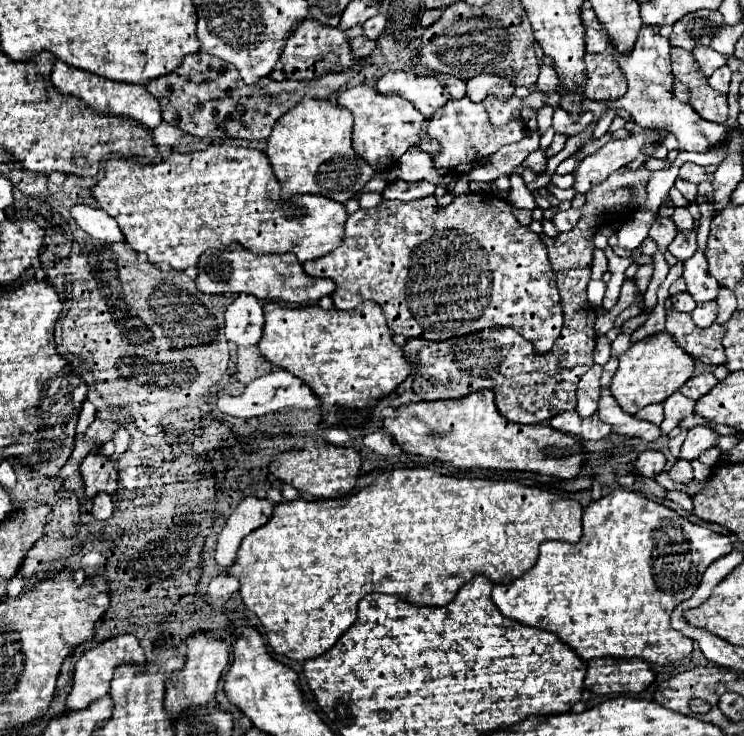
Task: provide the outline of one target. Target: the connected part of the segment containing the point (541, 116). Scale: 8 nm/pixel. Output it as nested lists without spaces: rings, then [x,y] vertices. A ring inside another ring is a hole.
[[[543,106],[539,112],[537,112],[537,130],[543,134],[549,126],[551,126],[551,118],[553,118],[553,108],[551,106]]]

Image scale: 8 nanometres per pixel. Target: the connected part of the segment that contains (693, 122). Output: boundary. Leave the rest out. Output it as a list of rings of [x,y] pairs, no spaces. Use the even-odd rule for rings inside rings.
[[[643,26],[639,32],[639,38],[631,52],[619,52],[613,42],[607,44],[607,52],[619,62],[625,78],[627,78],[627,94],[613,102],[613,108],[625,108],[635,124],[641,128],[653,128],[653,130],[669,130],[675,134],[681,150],[707,150],[707,146],[713,146],[727,134],[723,124],[707,122],[703,120],[691,104],[683,104],[673,94],[673,74],[671,74],[671,42],[669,38],[663,38],[657,28]]]

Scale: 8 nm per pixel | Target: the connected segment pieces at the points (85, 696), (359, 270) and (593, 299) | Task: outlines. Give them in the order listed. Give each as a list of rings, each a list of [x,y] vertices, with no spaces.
[[[119,636],[113,640],[103,642],[101,646],[85,652],[79,662],[75,664],[75,674],[73,674],[73,690],[67,696],[67,710],[83,710],[95,700],[103,698],[109,692],[109,684],[113,680],[115,668],[121,664],[135,664],[143,666],[145,664],[145,654],[143,648],[139,646],[139,640],[133,636]]]
[[[465,194],[465,196],[457,196],[449,206],[439,208],[437,206],[437,198],[435,196],[425,196],[419,200],[409,200],[409,202],[399,202],[399,200],[381,200],[379,206],[371,208],[371,210],[357,210],[355,214],[351,214],[345,222],[345,230],[343,230],[343,240],[341,244],[325,254],[323,258],[317,260],[309,260],[303,264],[303,270],[309,276],[317,276],[317,278],[329,278],[335,282],[335,292],[331,294],[333,306],[339,310],[353,310],[357,304],[365,302],[365,300],[373,300],[377,302],[387,318],[387,326],[395,332],[395,334],[403,334],[405,338],[425,338],[425,340],[447,340],[453,336],[463,336],[463,334],[471,334],[483,328],[491,328],[491,326],[513,326],[523,338],[527,338],[535,350],[539,354],[545,354],[553,348],[555,338],[559,336],[561,328],[563,328],[563,312],[561,312],[561,298],[555,286],[555,276],[553,270],[549,266],[547,260],[547,250],[543,246],[543,242],[539,240],[539,236],[529,228],[529,226],[521,226],[517,222],[517,218],[511,212],[511,206],[507,202],[503,202],[501,198],[493,196],[493,194]]]
[[[590,280],[587,284],[587,299],[593,309],[599,310],[606,292],[606,283],[603,280]]]

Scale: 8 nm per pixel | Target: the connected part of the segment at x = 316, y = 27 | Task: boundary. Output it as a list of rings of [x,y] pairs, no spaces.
[[[305,18],[297,26],[297,30],[287,40],[279,60],[283,64],[285,78],[291,78],[291,80],[309,80],[309,78],[317,78],[319,74],[325,74],[327,70],[347,70],[347,66],[355,64],[355,60],[351,60],[351,50],[347,46],[345,32],[341,32],[339,28],[315,22],[315,18]]]

